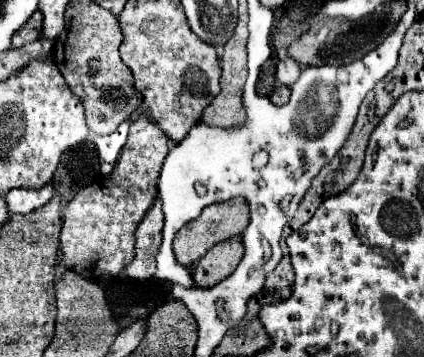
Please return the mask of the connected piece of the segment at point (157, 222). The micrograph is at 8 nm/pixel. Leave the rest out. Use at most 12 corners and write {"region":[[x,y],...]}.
{"region":[[159,200],[135,232],[135,258],[125,268],[133,280],[149,280],[161,240]]}

